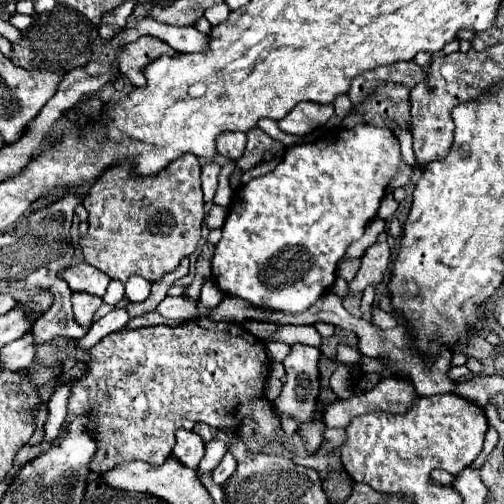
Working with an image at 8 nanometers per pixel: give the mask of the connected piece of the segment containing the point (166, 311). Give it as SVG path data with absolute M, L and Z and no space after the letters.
M165 297L157 311L163 317L171 317L171 319L193 319L195 315L195 303L187 301L185 297Z

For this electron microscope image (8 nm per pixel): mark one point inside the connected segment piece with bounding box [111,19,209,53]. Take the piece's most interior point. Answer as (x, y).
(185, 39)

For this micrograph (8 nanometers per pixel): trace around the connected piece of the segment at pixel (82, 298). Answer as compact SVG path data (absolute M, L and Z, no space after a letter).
M75 291L73 293L73 313L79 325L89 327L93 323L93 295L85 291Z

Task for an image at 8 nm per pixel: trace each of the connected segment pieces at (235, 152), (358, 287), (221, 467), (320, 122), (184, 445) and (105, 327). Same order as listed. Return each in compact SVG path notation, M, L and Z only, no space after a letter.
M225 131L217 137L217 153L235 161L243 155L245 151L245 143L247 137L243 133L233 133L233 131Z
M387 243L371 245L361 257L361 269L351 281L351 295L361 293L367 285L377 285L389 267L389 259L391 259L391 249L387 247Z
M227 453L227 455L221 459L221 463L217 465L217 469L213 471L213 481L215 481L217 485L223 485L223 483L235 473L235 463L237 463L235 455Z
M299 103L287 117L279 121L279 129L289 135L307 135L317 127L323 127L331 115L333 115L331 105Z
M179 429L177 433L177 443L173 447L173 455L187 467L197 467L199 461L205 455L205 445L201 437L195 431Z
M113 309L113 311L107 313L103 319L99 319L97 323L93 323L91 329L89 329L89 333L87 333L83 339L79 339L77 345L89 349L89 347L93 347L95 343L99 343L105 335L115 333L115 331L119 331L121 327L125 327L127 321L129 321L129 315L127 315L125 309Z

